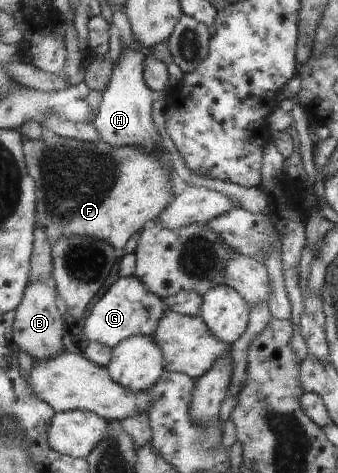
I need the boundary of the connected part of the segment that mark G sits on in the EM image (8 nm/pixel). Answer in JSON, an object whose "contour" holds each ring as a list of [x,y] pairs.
{"contour":[[[120,277],[93,306],[91,314],[81,328],[81,333],[90,343],[105,344],[113,350],[129,338],[153,336],[167,309],[164,300],[149,291],[139,278]]]}

